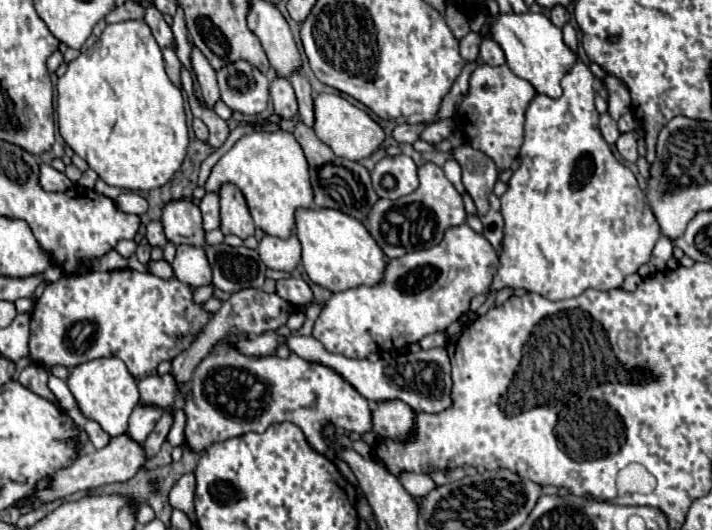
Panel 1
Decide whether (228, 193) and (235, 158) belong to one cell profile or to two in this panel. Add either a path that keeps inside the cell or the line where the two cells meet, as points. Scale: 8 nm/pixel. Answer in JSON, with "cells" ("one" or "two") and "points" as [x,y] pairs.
{"cells":"two","points":[[218,193],[221,184],[233,183],[235,186],[238,186],[242,195],[245,195],[246,203],[256,228]]}

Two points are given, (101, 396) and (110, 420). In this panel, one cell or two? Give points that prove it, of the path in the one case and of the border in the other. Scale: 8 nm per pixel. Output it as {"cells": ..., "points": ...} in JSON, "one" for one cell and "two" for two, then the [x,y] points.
{"cells":"one","points":[[99,409]]}

